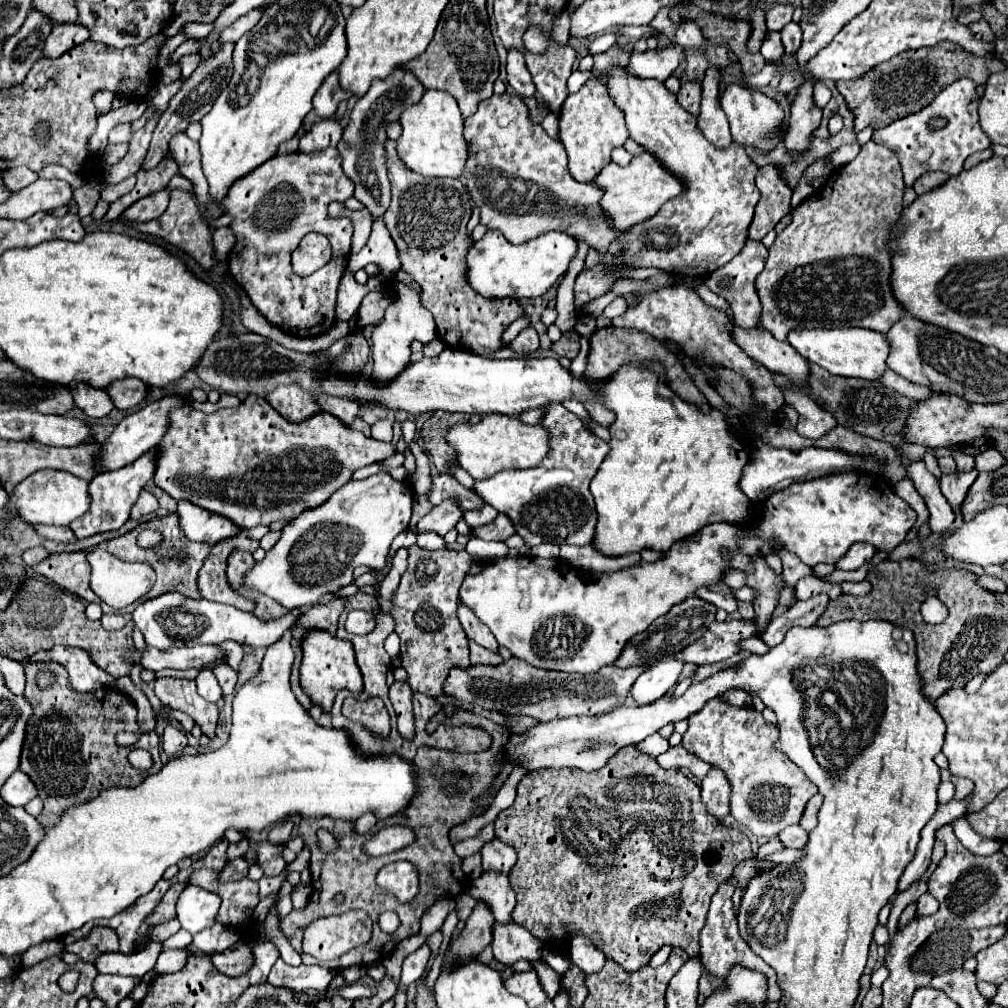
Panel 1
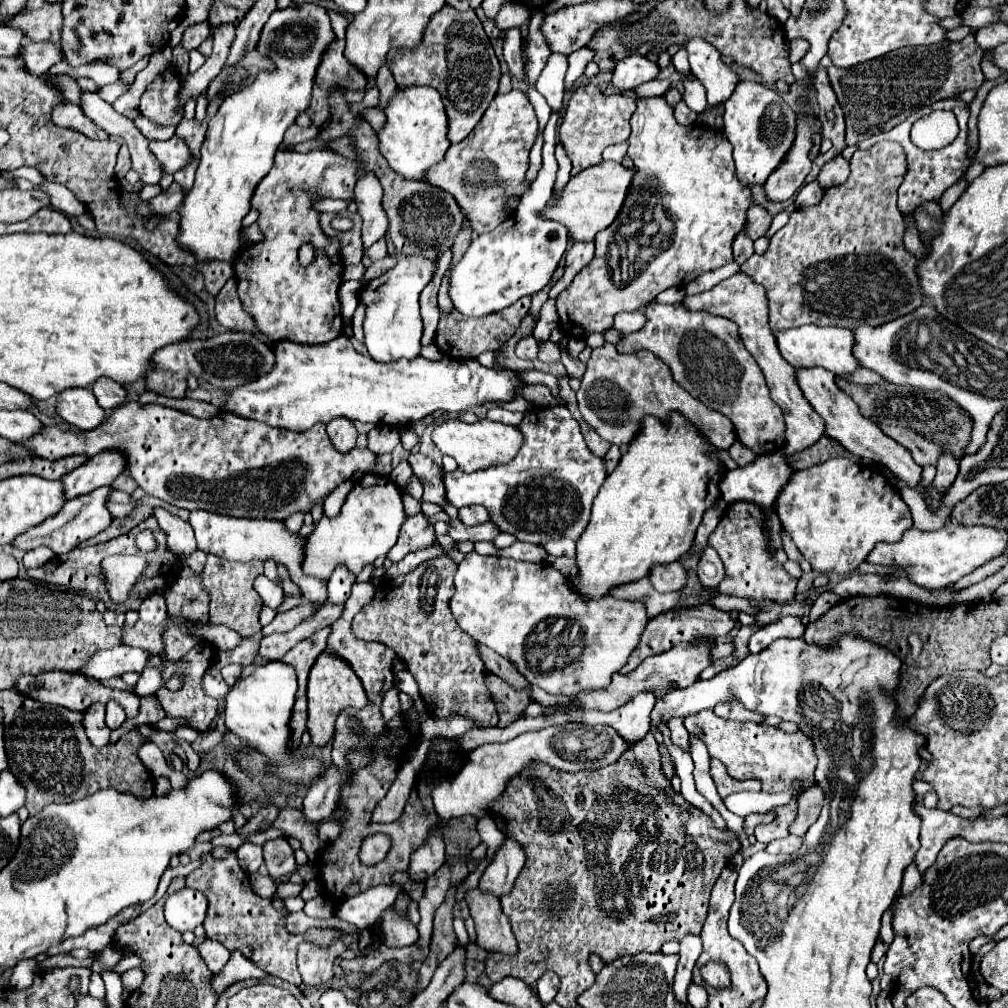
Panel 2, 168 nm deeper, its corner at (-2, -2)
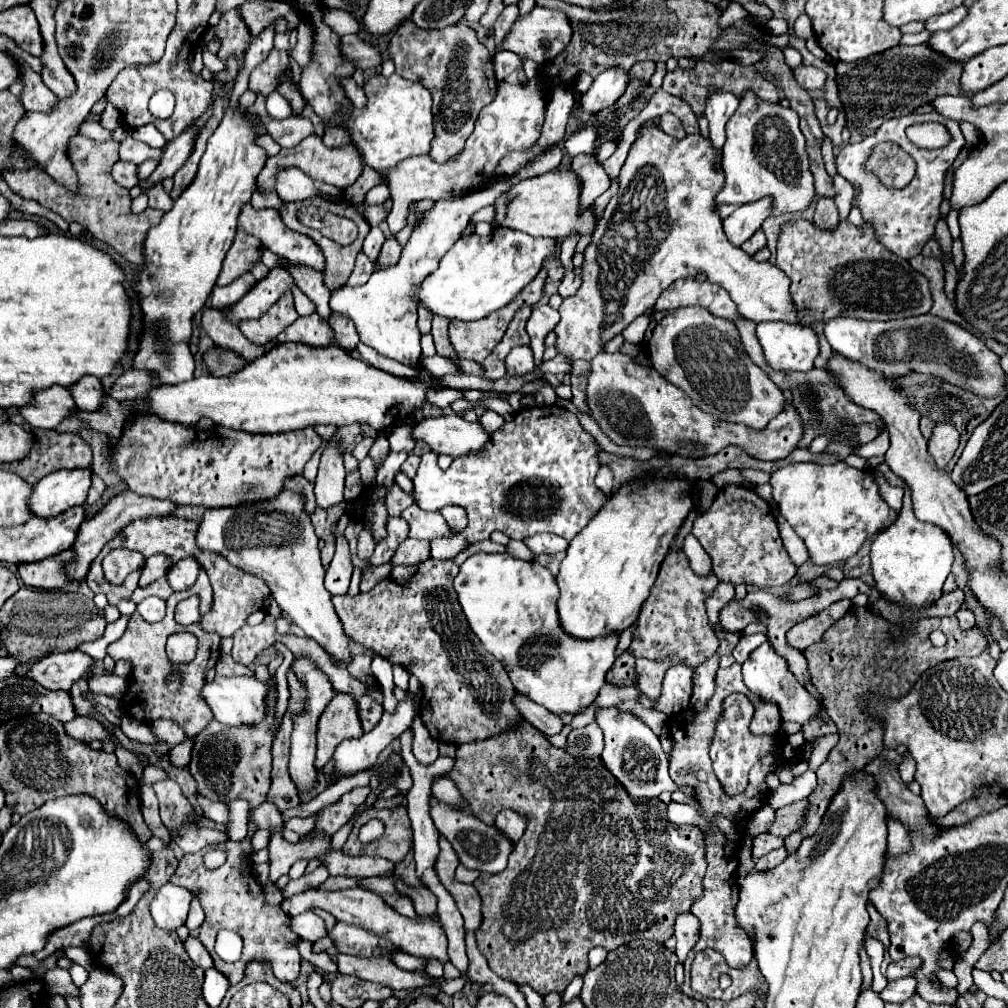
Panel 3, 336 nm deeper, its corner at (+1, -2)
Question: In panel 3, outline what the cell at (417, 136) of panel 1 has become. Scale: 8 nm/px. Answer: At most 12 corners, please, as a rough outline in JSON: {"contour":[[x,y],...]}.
{"contour":[[372,74],[360,112],[338,112],[380,172],[428,154],[430,92]]}

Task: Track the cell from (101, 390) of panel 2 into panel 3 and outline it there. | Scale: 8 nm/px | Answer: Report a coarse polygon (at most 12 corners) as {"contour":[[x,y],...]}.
{"contour":[[96,376],[80,378],[70,392],[76,406],[98,410],[102,384]]}

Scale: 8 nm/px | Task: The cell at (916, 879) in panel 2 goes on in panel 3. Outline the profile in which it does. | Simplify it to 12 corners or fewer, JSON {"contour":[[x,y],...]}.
{"contour":[[888,814],[888,850],[906,854],[910,840],[904,824]]}

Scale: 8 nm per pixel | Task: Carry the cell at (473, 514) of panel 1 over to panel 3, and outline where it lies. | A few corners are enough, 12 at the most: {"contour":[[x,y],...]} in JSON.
{"contour":[[444,506],[444,516],[452,532],[462,532],[468,524],[466,512],[460,506]]}

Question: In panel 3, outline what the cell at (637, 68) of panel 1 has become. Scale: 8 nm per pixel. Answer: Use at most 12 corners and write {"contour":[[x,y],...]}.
{"contour":[[628,72],[596,76],[580,100],[576,122],[586,124],[624,94]]}

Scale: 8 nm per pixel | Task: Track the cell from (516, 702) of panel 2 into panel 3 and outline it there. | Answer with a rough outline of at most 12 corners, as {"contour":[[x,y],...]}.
{"contour":[[524,722],[458,746],[478,950],[540,996],[588,950],[666,942],[704,836]]}

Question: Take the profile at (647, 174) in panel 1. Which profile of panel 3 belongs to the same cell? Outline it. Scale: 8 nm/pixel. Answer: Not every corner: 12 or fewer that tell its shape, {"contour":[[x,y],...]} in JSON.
{"contour":[[572,172],[520,180],[492,226],[562,240],[592,234]]}

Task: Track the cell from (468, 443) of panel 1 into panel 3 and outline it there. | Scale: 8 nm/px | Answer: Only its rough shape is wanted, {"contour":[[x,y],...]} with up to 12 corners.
{"contour":[[458,414],[424,418],[412,438],[458,458],[490,436]]}

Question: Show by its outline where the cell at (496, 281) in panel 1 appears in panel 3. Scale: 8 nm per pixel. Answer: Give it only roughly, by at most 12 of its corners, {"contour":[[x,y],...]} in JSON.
{"contour":[[510,228],[460,238],[420,282],[418,308],[486,318],[554,248]]}

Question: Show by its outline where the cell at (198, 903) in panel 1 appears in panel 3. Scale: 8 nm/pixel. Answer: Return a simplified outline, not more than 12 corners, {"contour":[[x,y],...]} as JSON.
{"contour":[[164,884],[150,902],[158,928],[186,922],[192,894]]}

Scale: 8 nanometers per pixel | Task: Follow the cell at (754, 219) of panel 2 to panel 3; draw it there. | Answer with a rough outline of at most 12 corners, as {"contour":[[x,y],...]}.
{"contour":[[758,230],[742,250],[754,256],[766,246],[766,236]]}

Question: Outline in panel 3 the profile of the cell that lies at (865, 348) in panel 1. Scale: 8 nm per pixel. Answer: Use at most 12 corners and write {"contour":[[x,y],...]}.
{"contour":[[760,322],[756,336],[776,372],[808,372],[818,356],[808,326]]}

